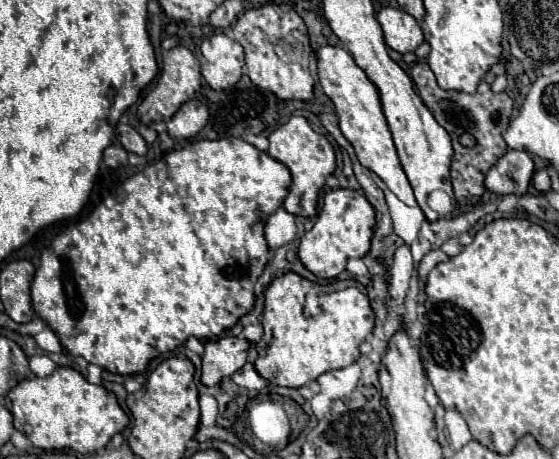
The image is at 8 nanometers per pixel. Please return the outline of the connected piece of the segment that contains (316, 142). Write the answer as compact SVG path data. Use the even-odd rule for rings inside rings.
M292 116L286 124L282 124L280 128L276 128L270 134L270 148L268 154L276 160L280 160L282 164L286 164L292 172L292 184L290 184L290 192L284 198L284 208L290 214L296 216L313 217L317 214L318 192L320 186L326 184L326 178L334 172L336 168L336 156L332 150L332 144L326 140L324 134L318 134L312 130L310 122L304 116Z

